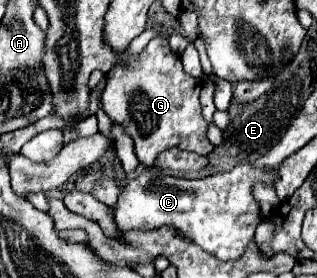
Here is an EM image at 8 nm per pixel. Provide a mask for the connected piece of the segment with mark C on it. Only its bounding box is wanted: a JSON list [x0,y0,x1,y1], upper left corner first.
[114,164,278,260]

